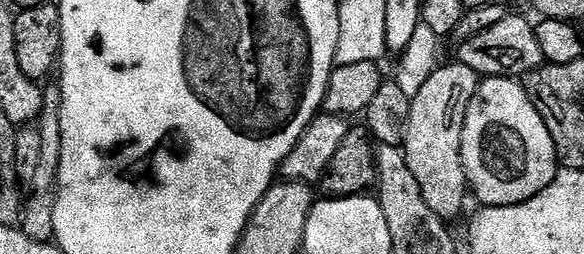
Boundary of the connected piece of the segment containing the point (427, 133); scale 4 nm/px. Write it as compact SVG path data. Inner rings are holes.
M451 60L448 66L439 64L429 80L411 100L411 115L407 135L403 138L402 151L414 179L421 186L421 193L429 208L444 220L455 218L469 199L467 173L461 156L461 136L469 112L469 104L477 92L481 76L465 64Z

